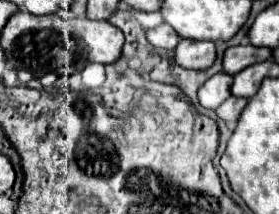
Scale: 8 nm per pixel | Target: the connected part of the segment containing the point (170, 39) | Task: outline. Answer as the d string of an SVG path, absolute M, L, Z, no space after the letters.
M166 23L160 25L158 29L148 31L146 37L148 37L148 41L150 41L152 45L162 47L162 49L176 49L176 45L178 45L178 41L180 41L178 33L174 33L174 29L170 29L170 25L166 25Z

